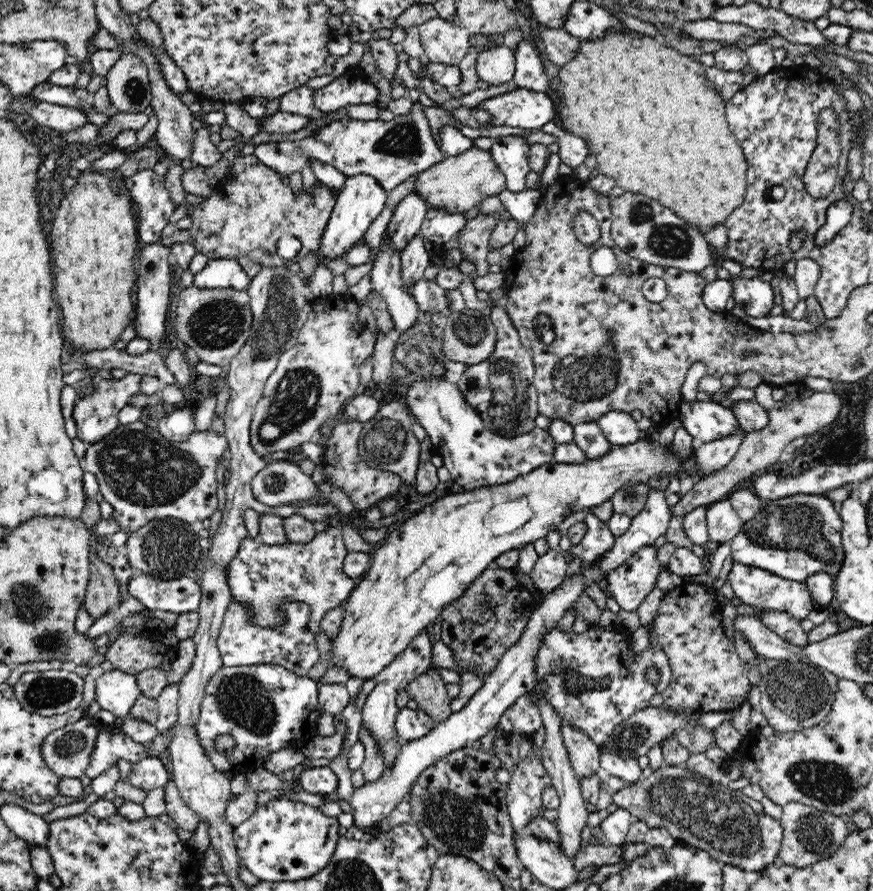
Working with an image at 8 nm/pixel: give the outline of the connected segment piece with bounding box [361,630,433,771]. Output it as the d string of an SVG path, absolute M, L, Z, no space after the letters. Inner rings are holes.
M426 630L418 635L404 652L401 652L384 670L381 670L376 677L376 687L370 692L361 708L361 725L370 733L370 737L374 739L378 751L382 753L384 759L384 771L391 767L399 755L402 741L397 736L395 730L395 718L399 711L399 706L396 704L398 694L406 688L409 683L412 683L417 676L425 673L430 669L432 660L433 639L431 630Z

